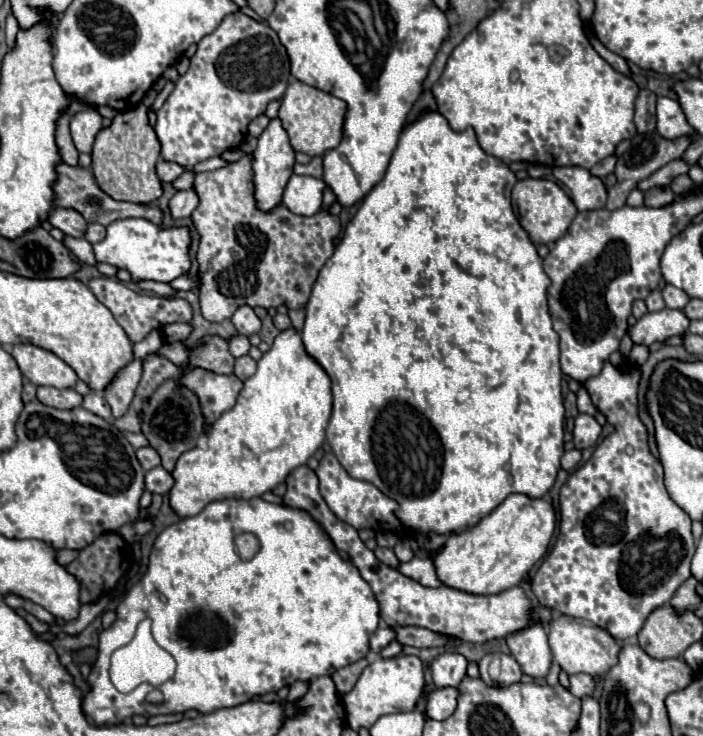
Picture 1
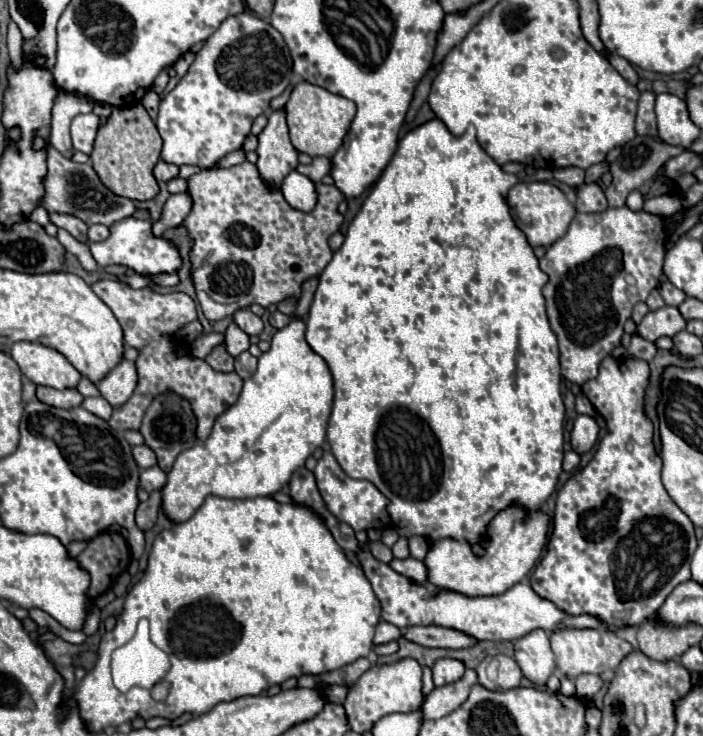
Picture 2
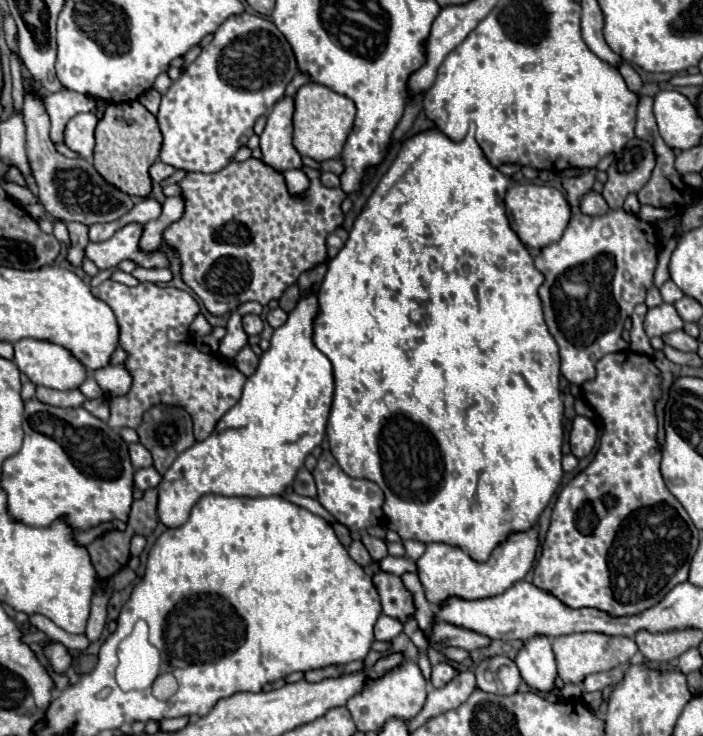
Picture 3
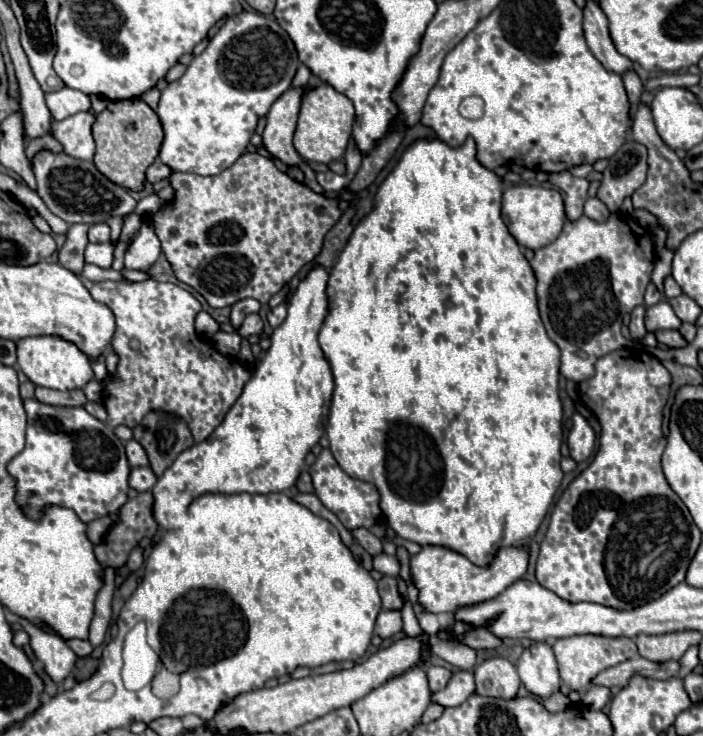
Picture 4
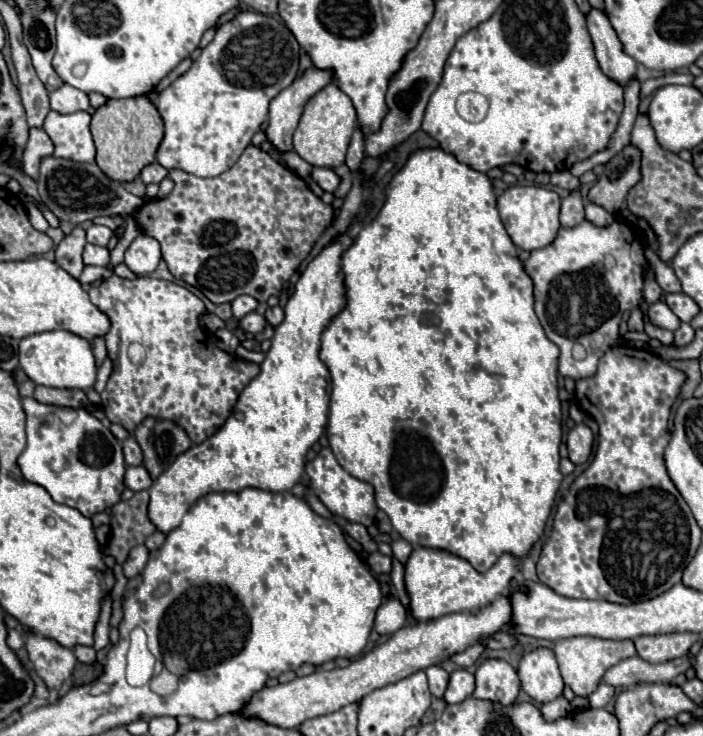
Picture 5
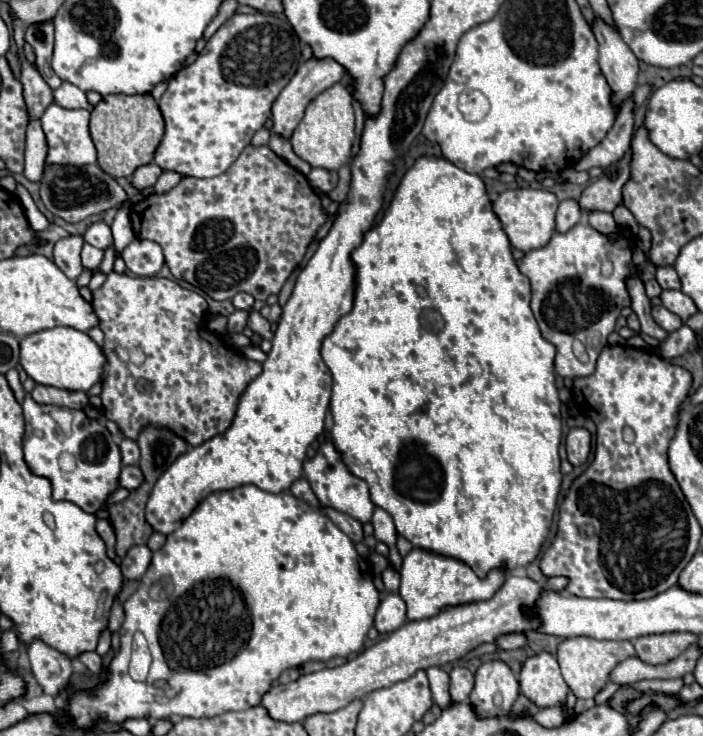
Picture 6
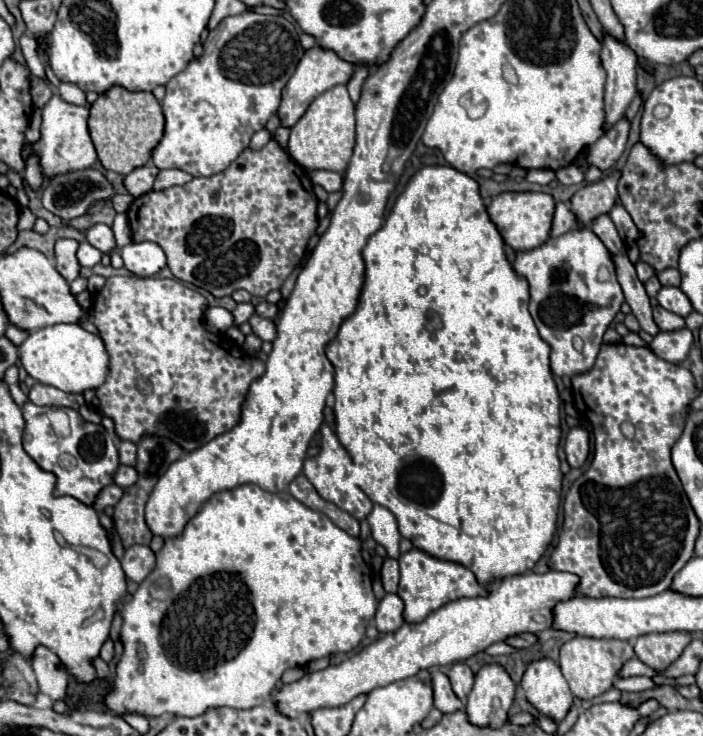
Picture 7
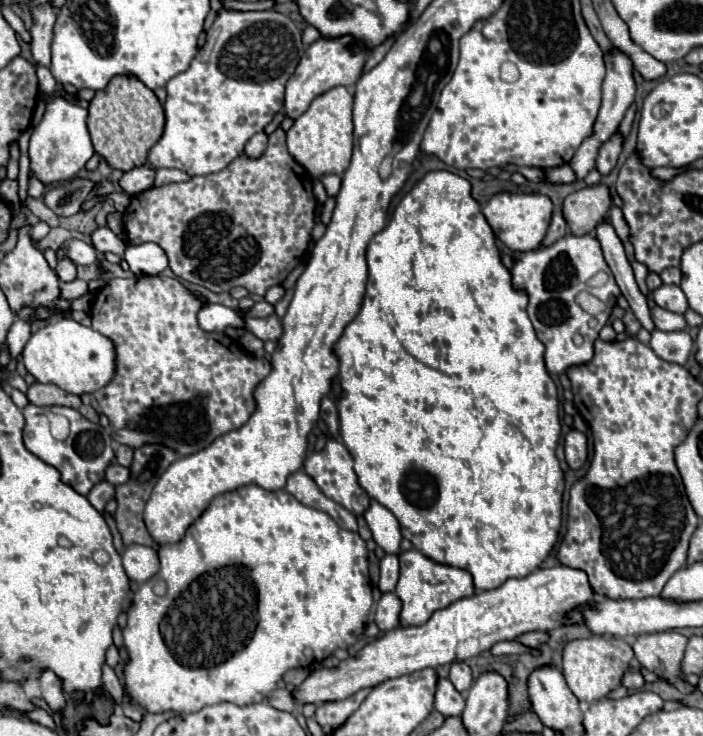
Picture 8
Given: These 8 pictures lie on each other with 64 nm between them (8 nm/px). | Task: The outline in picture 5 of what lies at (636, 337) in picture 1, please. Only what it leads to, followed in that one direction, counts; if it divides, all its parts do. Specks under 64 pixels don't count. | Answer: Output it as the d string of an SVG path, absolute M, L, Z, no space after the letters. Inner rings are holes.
M662 300L660 302L654 302L648 306L648 312L646 312L648 320L660 328L666 328L666 330L676 330L680 326L680 320L678 316L668 308L668 304L664 304Z

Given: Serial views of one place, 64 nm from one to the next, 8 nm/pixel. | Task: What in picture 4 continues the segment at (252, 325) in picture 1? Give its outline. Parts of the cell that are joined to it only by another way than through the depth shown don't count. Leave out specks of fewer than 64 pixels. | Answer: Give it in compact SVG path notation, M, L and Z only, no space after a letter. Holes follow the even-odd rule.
M248 314L240 326L240 334L248 338L250 334L262 334L262 320L258 314Z

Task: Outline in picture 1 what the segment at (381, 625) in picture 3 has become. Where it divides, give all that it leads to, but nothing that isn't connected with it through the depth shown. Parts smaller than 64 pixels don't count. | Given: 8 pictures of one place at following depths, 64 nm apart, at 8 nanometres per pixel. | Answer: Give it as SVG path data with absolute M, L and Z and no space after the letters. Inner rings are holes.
M378 628L372 636L370 636L370 650L380 654L382 648L386 648L390 642L394 640L394 630L392 628Z

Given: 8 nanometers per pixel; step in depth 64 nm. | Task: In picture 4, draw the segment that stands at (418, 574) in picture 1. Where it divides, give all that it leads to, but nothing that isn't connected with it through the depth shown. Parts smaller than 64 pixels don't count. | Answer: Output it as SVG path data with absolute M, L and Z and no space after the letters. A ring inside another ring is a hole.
M376 556L374 570L378 570L380 574L386 574L386 576L398 576L400 560L396 556Z

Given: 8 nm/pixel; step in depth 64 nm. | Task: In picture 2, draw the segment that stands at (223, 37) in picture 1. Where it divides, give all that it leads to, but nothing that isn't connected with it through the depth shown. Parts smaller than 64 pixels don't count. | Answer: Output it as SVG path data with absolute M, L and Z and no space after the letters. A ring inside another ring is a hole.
M242 12L228 16L220 28L204 42L186 76L176 84L176 88L160 102L160 112L156 118L156 128L164 140L162 160L182 166L194 164L200 168L212 168L222 156L240 150L244 138L250 134L252 120L266 114L270 100L280 96L292 80L292 58L288 46L284 44L278 30L274 30L266 20L254 16L252 12Z

